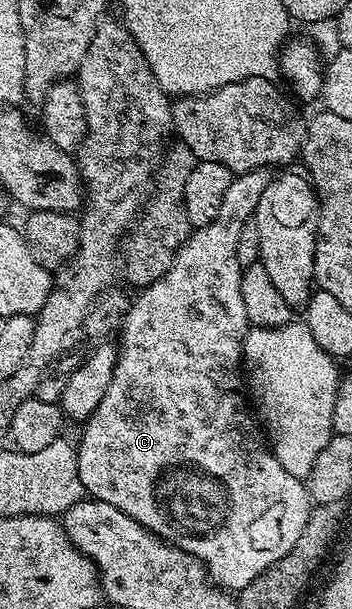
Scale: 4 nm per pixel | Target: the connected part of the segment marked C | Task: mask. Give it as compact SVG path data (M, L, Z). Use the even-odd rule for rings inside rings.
M269 168L253 169L248 173L235 176L233 183L224 194L224 203L220 203L220 215L212 219L204 227L194 229L187 241L178 248L172 267L156 283L145 286L137 298L131 300L126 310L124 324L121 326L122 345L117 346L118 362L112 371L112 383L108 383L108 391L104 391L104 399L100 399L100 407L85 422L82 442L77 442L78 470L83 490L93 500L112 503L124 515L136 519L150 533L157 535L161 541L175 545L180 551L192 555L206 566L209 580L213 584L227 590L237 591L252 583L258 575L276 563L281 556L286 556L293 550L293 545L300 538L308 523L312 502L310 490L304 484L303 478L293 477L276 459L273 448L268 444L251 406L248 404L248 393L244 388L244 369L242 359L242 344L248 330L251 328L248 315L244 315L244 298L240 295L240 279L243 266L236 259L236 243L240 240L240 231L253 218L260 203L260 195L270 186L272 173Z

